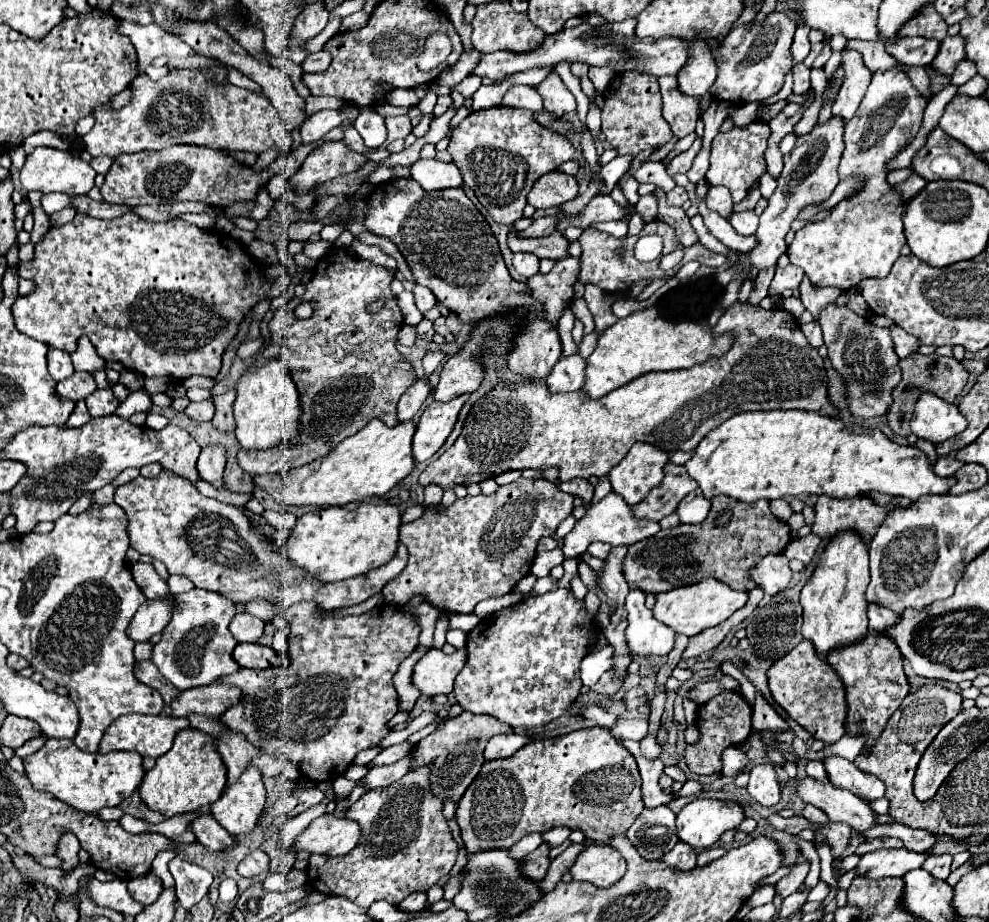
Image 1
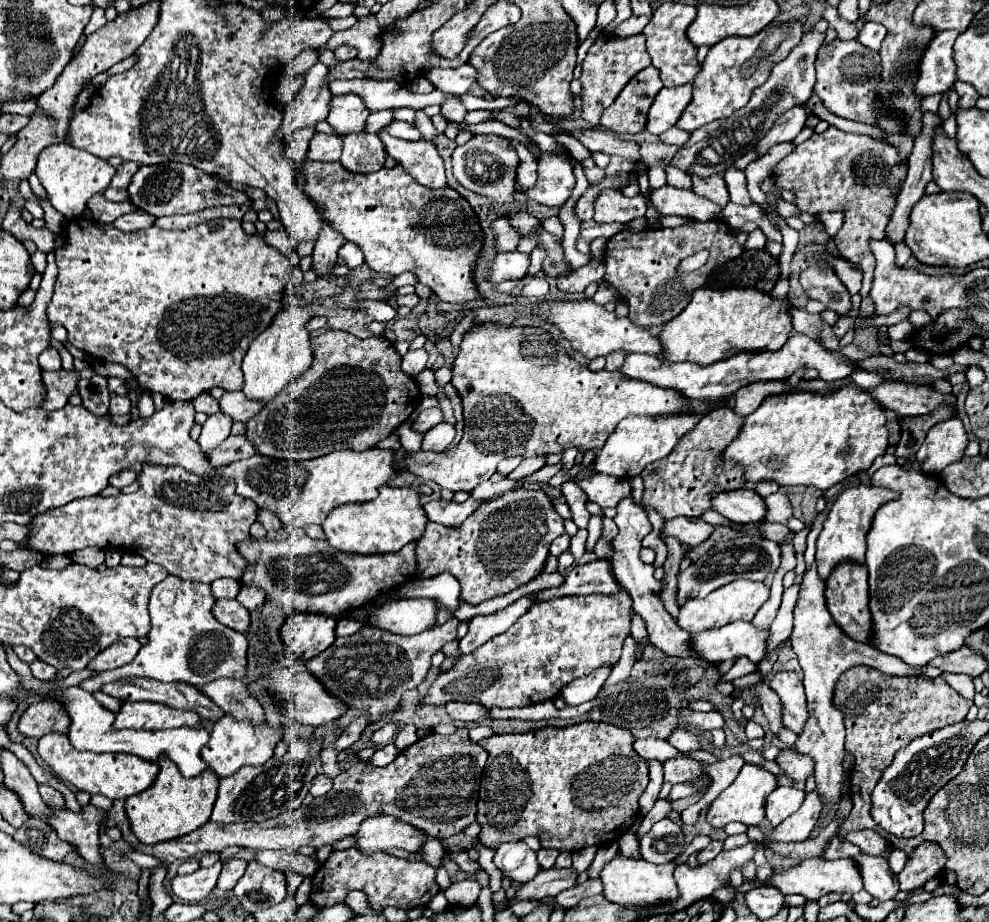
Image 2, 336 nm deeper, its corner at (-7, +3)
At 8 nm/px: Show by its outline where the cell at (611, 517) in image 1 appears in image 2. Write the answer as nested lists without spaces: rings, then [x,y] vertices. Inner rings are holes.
[[[677,517],[677,519],[669,519],[663,523],[661,535],[665,537],[675,537],[679,539],[683,545],[687,547],[695,547],[699,543],[703,543],[713,531],[713,525],[701,521],[701,519],[685,519],[685,517]]]

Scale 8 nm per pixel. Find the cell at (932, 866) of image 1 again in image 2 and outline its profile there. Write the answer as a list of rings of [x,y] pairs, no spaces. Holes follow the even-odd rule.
[[[921,843],[913,849],[913,855],[907,859],[903,871],[897,875],[901,891],[911,891],[923,887],[933,877],[939,877],[945,869],[949,857],[937,847],[937,843]]]

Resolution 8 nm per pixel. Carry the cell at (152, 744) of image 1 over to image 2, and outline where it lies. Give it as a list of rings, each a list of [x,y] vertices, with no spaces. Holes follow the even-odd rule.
[[[137,701],[125,703],[117,711],[117,719],[113,723],[115,729],[173,729],[173,727],[203,727],[201,717],[195,711],[179,711],[161,703]]]

